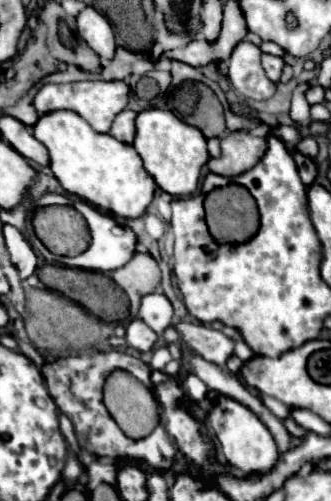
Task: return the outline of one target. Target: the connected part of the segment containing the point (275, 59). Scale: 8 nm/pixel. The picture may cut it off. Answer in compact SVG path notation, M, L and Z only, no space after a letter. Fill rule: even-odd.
M261 54L261 62L263 62L263 70L267 74L269 80L273 82L279 82L279 76L281 76L281 68L283 68L283 58L279 56L271 56L271 54Z

